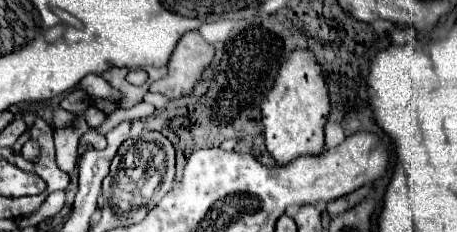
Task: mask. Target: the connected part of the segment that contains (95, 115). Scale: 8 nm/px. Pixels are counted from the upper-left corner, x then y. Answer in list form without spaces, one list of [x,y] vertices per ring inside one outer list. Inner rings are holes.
[[[91,105],[91,107],[83,113],[83,119],[89,123],[89,127],[99,127],[99,125],[105,121],[105,115]]]

